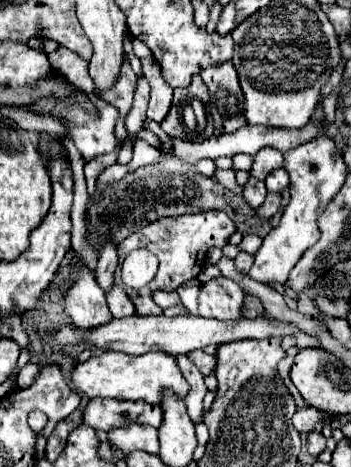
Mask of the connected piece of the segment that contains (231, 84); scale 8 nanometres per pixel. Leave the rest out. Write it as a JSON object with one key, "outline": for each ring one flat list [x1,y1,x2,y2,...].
{"outline":[[231,61,201,71,205,85,209,87,211,113,215,127,221,133,233,133,245,125,243,93,239,87,237,71]]}

